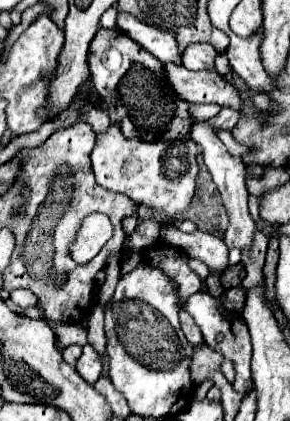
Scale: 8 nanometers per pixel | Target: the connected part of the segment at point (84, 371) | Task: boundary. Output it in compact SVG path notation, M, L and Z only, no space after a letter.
M84 345L84 351L82 351L82 357L78 359L78 365L76 365L76 371L84 377L84 381L88 383L96 383L100 373L102 373L102 363L100 363L100 357L98 353L94 351L92 345Z

